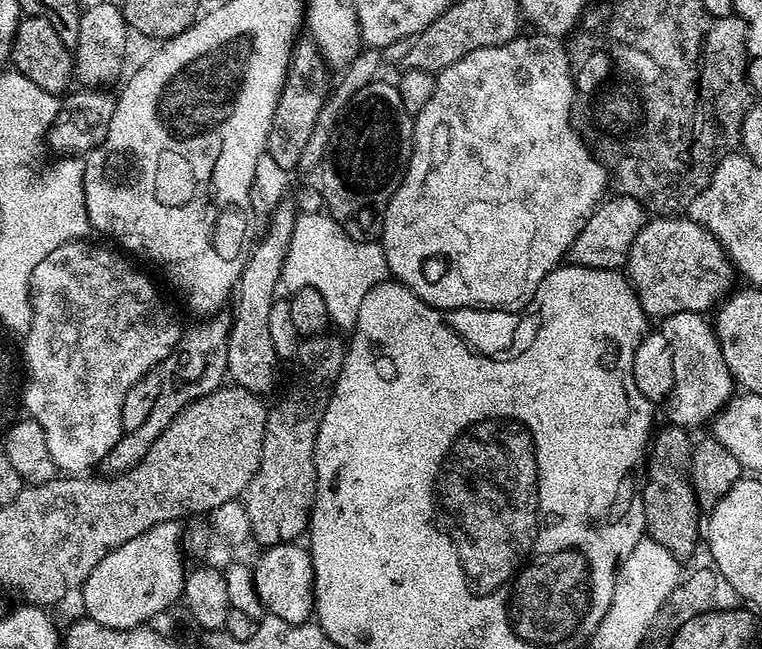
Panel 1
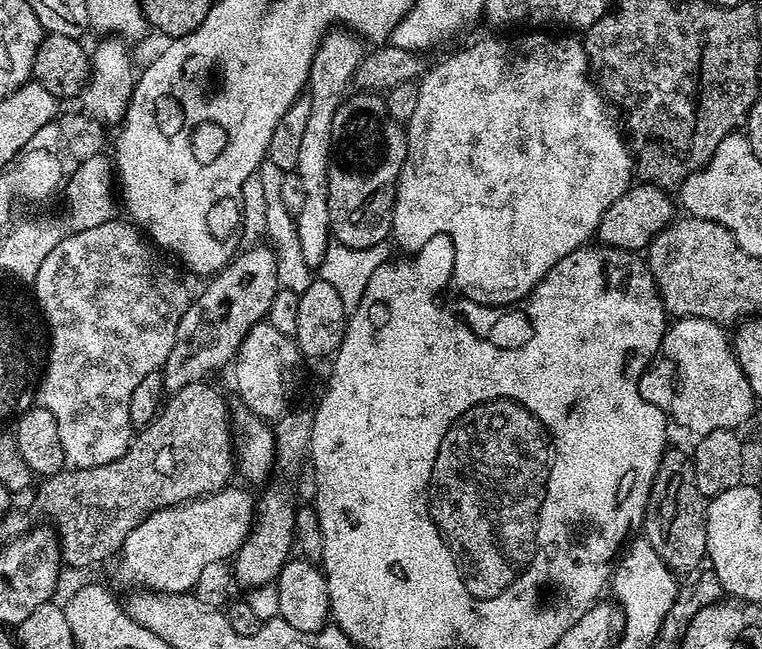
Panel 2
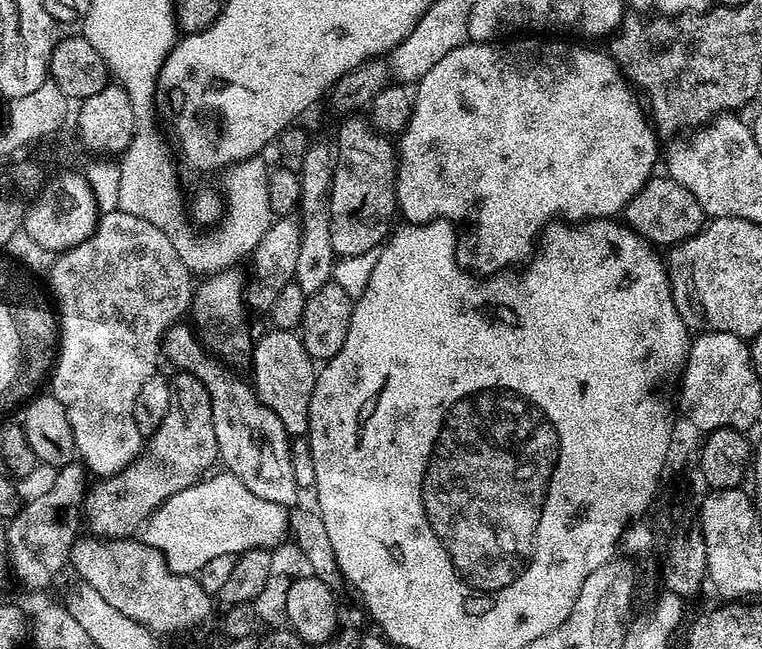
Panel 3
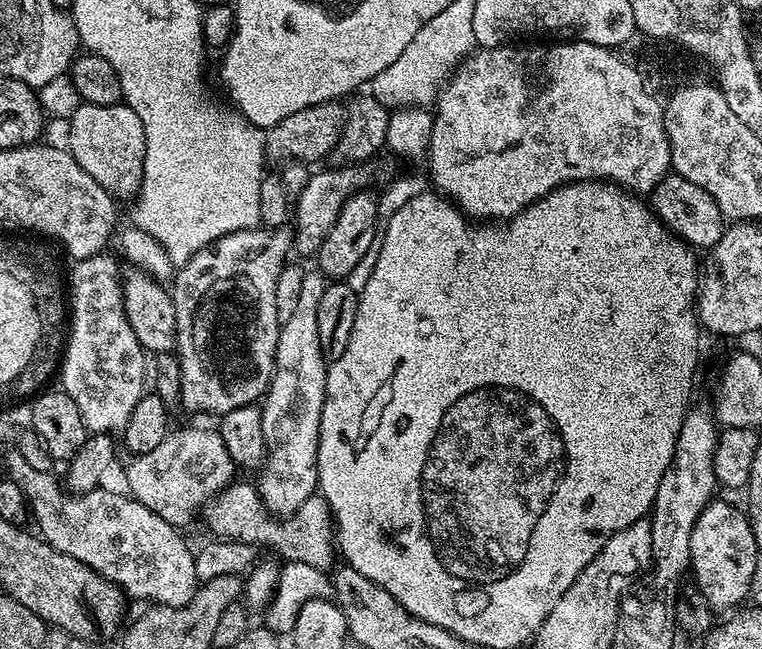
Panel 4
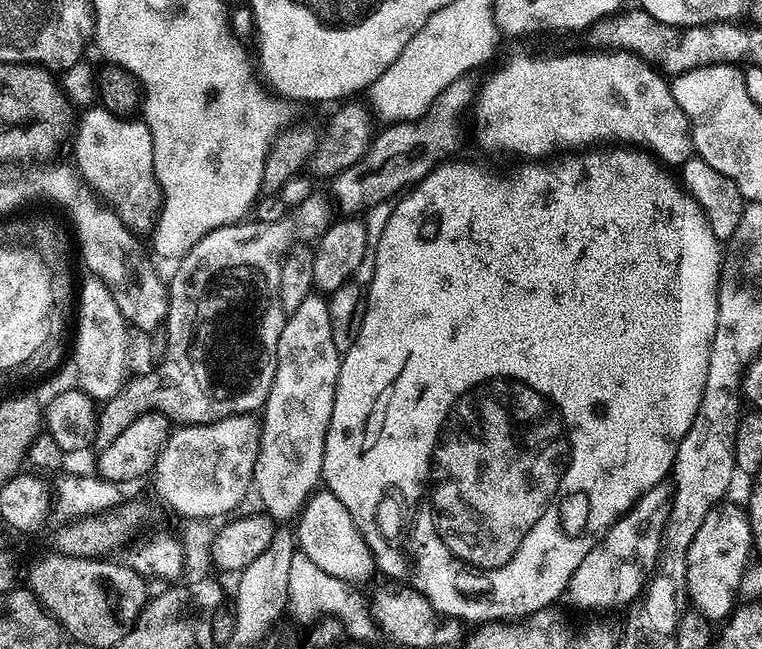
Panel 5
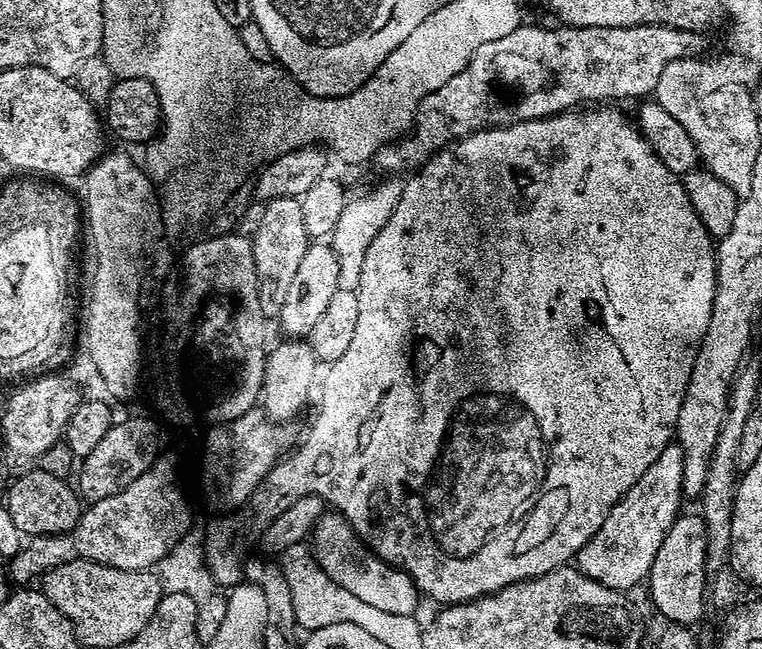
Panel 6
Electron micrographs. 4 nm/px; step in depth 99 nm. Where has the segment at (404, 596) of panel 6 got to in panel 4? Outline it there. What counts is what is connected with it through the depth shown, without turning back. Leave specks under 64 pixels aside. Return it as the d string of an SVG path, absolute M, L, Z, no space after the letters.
M233 482L207 505L203 516L213 537L241 540L257 546L265 544L268 548L276 548L285 561L297 560L306 562L306 566L328 570L333 567L332 555L338 552L334 543L332 512L320 494L310 496L292 516L277 518L269 513L263 498L252 484Z

